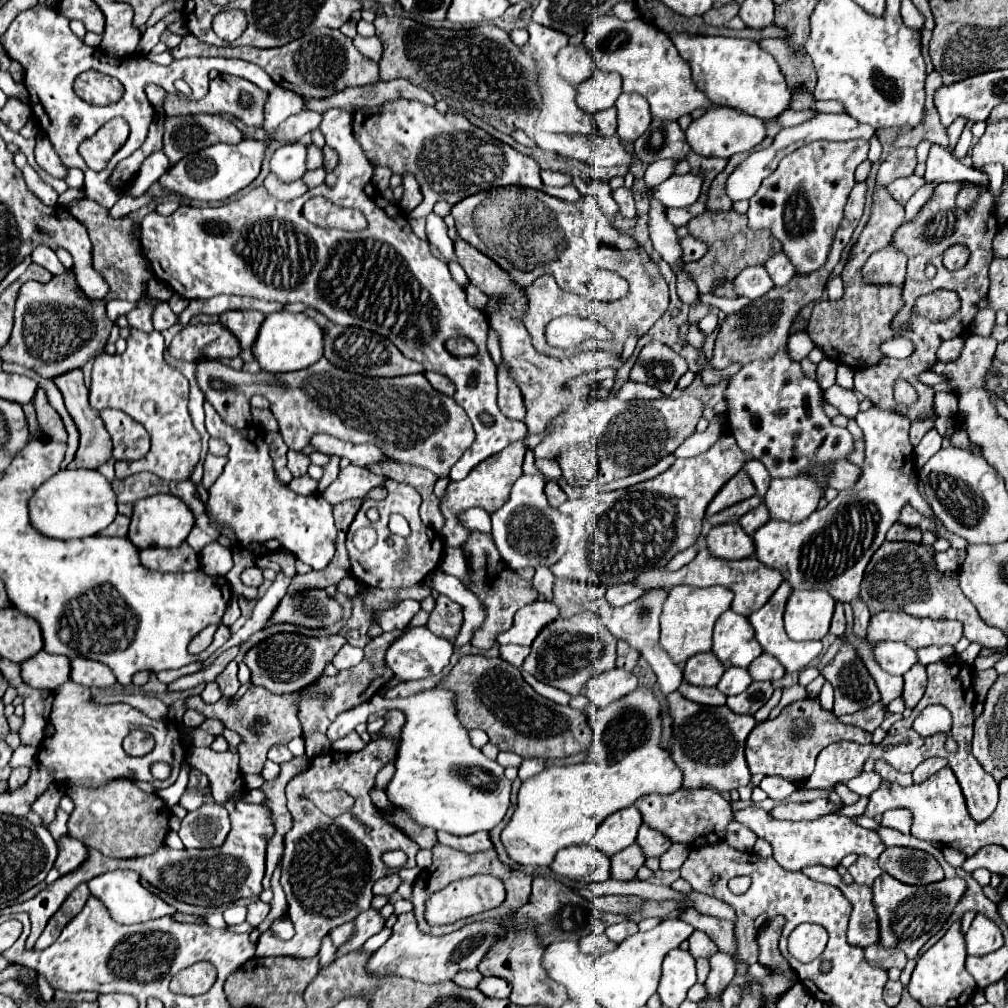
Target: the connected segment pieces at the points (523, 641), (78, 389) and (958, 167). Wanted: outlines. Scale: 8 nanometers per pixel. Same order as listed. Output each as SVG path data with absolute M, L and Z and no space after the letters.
M531 603L517 611L513 627L507 633L497 637L499 645L515 643L515 645L531 645L537 633L559 617L559 609L553 603Z
M75 369L75 371L69 371L61 377L55 377L53 379L55 385L61 389L63 397L65 397L65 405L67 405L67 411L71 413L71 417L75 419L77 423L77 429L81 433L81 443L79 443L79 449L77 449L77 455L73 459L73 463L69 465L71 469L79 469L79 467L85 467L85 469L97 469L101 463L105 463L109 457L111 457L111 437L107 433L107 429L103 427L103 421L99 417L99 411L95 411L91 405L89 405L89 389L85 387L83 383L83 371L81 369Z
M939 145L931 147L929 159L927 159L927 171L925 171L925 181L941 185L945 181L979 181L979 183L989 183L987 175L973 169L965 167L959 159L955 159L949 151L945 151Z

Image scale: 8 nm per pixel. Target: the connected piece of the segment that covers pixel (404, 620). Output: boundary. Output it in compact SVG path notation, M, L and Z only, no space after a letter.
M405 599L401 601L397 607L393 609L387 609L383 613L375 613L373 621L383 629L383 631L393 631L393 629L399 629L403 631L409 621L413 619L413 615L419 611L419 603L413 601L413 599Z

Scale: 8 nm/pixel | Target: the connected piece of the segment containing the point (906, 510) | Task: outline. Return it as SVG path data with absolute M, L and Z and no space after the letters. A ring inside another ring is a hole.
M905 505L905 507L903 507L899 521L901 521L903 525L909 525L909 527L919 527L921 531L925 531L925 529L935 531L935 521L929 519L929 517L925 517L925 515L921 515L921 513L919 513L917 509L913 509L911 505Z

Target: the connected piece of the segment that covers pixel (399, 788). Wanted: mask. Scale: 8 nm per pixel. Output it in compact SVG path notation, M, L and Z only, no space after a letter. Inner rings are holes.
M445 687L419 691L405 699L389 699L375 694L370 700L341 713L331 723L326 735L334 743L382 708L401 709L407 715L407 723L401 729L395 761L397 771L387 787L389 801L425 827L453 835L471 835L477 831L491 831L503 821L509 807L511 781L503 775L501 765L487 759L481 749L469 743L467 729L457 719L455 697L457 695Z

